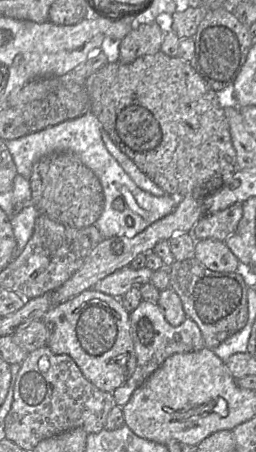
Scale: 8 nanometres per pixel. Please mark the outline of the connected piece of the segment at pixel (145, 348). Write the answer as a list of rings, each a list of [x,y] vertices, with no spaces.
[[[142,300],[136,309],[129,313],[130,334],[136,354],[136,367],[132,375],[113,392],[115,403],[124,406],[138,388],[163,362],[174,353],[200,350],[205,347],[198,325],[190,318],[178,326],[173,326],[165,319],[157,303]]]

